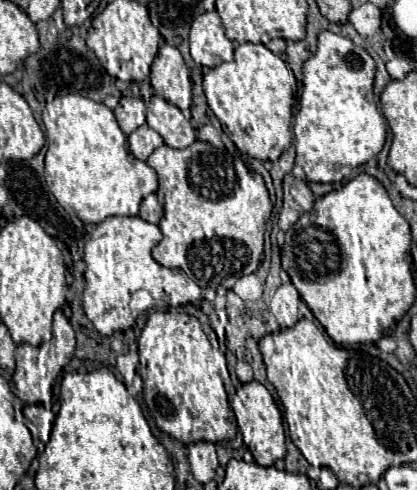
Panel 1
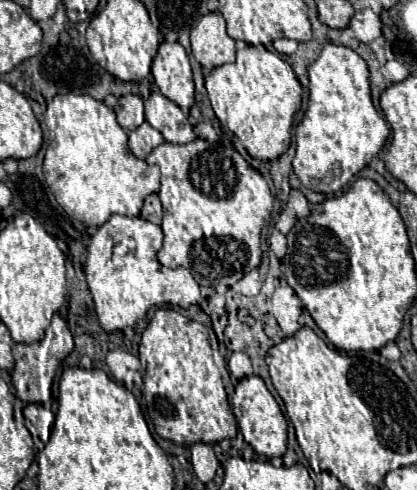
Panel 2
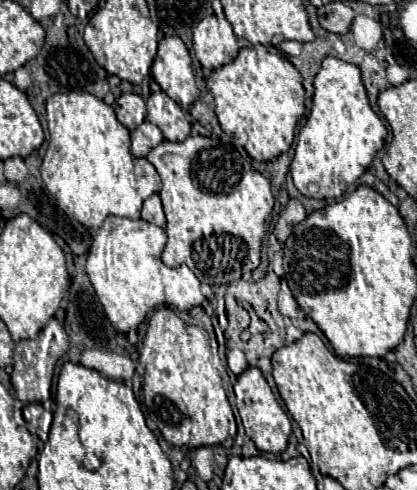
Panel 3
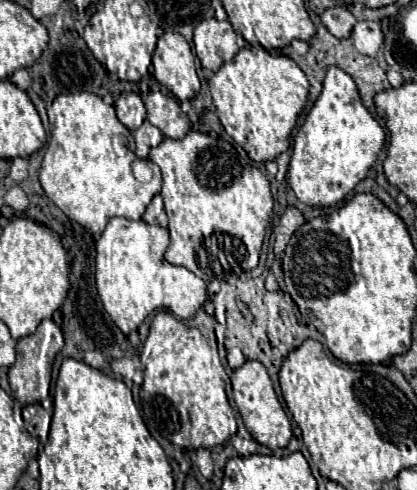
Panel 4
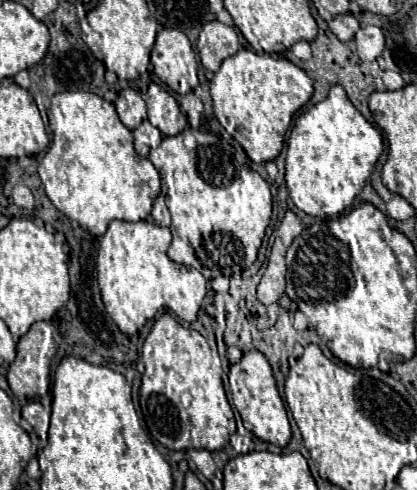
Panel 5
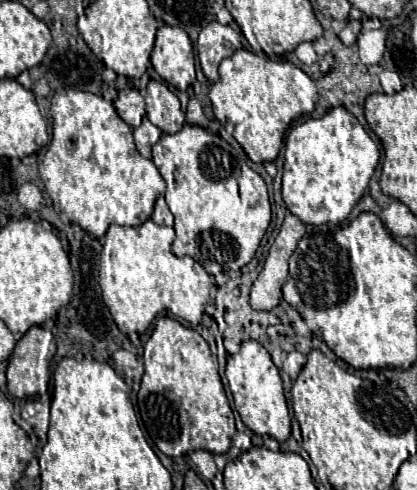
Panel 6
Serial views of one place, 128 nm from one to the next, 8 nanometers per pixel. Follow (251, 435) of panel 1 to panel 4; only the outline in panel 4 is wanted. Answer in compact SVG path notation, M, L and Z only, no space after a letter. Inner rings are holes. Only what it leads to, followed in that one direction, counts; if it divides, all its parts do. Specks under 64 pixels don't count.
M248 360L244 366L234 370L232 388L234 388L236 408L238 408L240 416L244 418L244 424L246 424L248 432L252 434L252 438L256 442L268 446L270 450L284 448L292 438L292 424L290 424L280 400L276 398L276 392L272 388L272 382L268 378L266 368L256 360Z

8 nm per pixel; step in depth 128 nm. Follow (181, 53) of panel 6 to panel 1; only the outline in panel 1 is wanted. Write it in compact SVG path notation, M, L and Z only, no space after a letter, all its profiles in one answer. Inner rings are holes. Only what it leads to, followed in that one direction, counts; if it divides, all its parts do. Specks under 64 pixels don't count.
M170 44L160 46L160 52L152 62L150 82L154 92L160 94L170 104L178 106L180 110L190 108L192 104L190 70L174 46Z

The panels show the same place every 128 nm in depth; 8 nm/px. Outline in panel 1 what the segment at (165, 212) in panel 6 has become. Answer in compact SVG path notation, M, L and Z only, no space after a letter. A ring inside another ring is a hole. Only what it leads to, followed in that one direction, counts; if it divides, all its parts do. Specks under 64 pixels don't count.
M150 194L142 200L140 204L140 218L146 220L146 222L152 222L152 224L158 224L160 220L160 214L162 214L162 206L158 202L156 194Z

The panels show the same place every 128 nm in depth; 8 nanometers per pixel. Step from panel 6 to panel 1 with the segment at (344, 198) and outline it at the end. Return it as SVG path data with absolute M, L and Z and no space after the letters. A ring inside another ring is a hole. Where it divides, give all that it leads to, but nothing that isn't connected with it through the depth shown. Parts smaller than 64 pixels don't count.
M322 30L318 34L318 50L302 66L302 96L300 110L294 116L294 146L296 164L302 166L308 182L340 182L348 178L352 168L374 158L386 142L386 120L374 100L374 60L366 48L354 44L346 36Z

